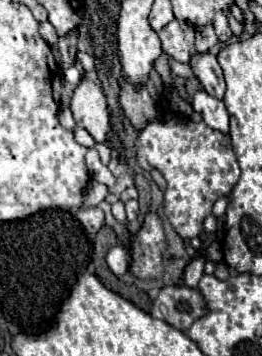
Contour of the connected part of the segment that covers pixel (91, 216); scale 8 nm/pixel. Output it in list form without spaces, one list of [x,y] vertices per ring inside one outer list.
[[[91,207],[91,209],[79,209],[77,219],[81,221],[81,225],[85,227],[85,231],[89,235],[95,235],[103,227],[105,215],[103,215],[103,211],[99,207]]]

